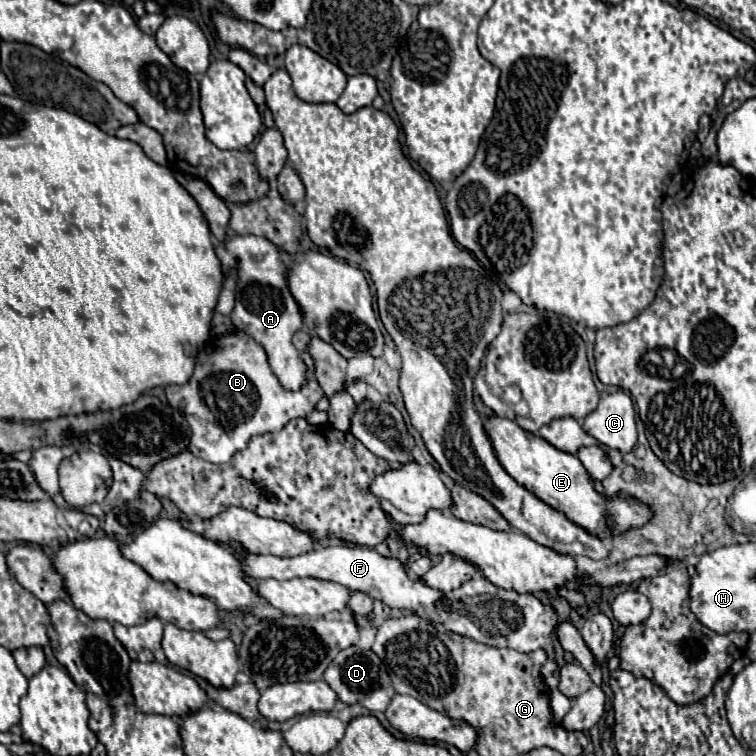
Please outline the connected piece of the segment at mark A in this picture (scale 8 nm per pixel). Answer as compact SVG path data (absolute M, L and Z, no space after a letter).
M231 235L227 241L215 245L215 253L221 261L223 275L237 271L235 287L235 309L231 313L231 323L253 337L269 355L269 365L279 377L285 389L299 389L305 383L305 365L291 343L293 333L303 325L299 305L291 297L285 283L285 263L279 259L277 247L255 235Z

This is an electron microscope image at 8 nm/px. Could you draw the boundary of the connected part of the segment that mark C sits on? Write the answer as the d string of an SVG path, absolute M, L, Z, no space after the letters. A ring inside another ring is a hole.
M623 391L603 395L599 407L583 419L583 431L605 447L621 453L633 451L637 445L637 423L631 397Z

